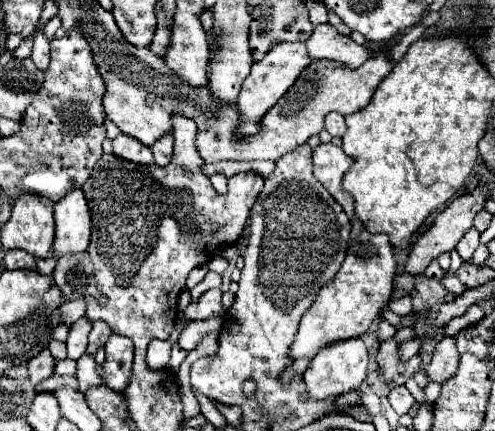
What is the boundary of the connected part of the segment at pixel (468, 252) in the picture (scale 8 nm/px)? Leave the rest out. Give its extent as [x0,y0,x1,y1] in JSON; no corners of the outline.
[457,229,479,261]

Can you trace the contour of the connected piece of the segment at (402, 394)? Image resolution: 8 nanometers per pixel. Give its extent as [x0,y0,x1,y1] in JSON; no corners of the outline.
[389,385,415,415]

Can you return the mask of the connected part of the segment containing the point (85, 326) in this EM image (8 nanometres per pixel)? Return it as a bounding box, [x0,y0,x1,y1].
[67,317,91,359]

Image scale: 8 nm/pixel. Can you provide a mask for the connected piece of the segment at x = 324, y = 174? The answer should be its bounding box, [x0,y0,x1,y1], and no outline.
[313,143,355,219]

